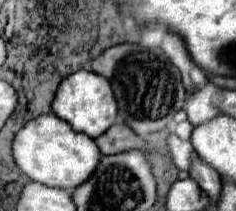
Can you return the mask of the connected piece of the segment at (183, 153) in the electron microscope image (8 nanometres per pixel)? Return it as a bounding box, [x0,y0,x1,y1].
[167,133,197,171]

